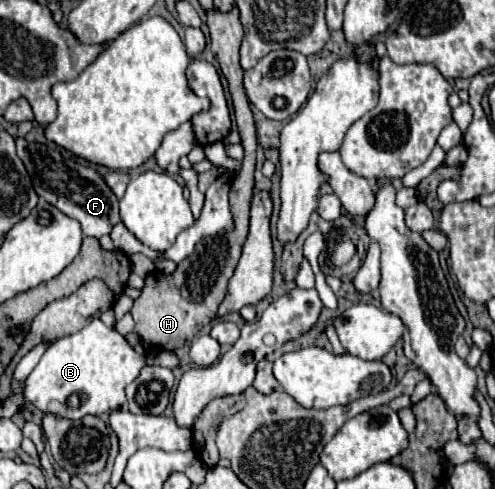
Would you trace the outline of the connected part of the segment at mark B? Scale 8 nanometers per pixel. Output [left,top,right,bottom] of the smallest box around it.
[24,319,146,419]

